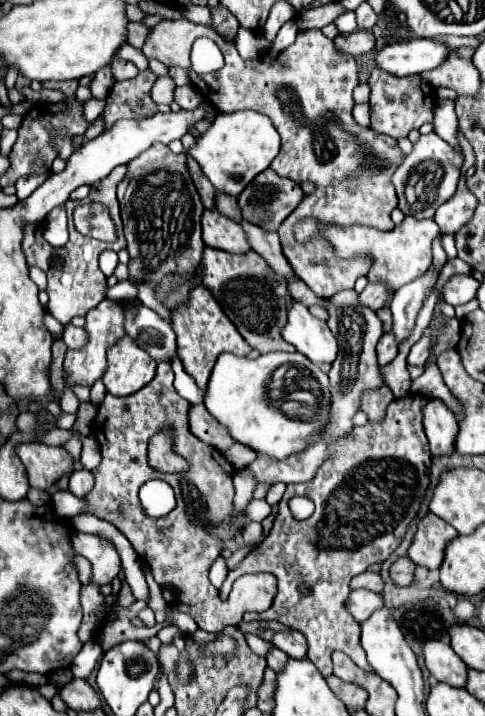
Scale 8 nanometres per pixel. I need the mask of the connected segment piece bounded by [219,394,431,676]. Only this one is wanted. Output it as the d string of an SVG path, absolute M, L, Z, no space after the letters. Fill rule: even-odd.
M409 394L405 398L393 400L387 406L387 414L383 420L377 420L377 422L369 420L365 426L353 428L347 436L335 440L331 444L327 460L321 464L321 468L317 470L313 480L287 486L285 496L279 502L279 514L273 522L269 536L255 548L255 552L247 554L235 570L229 570L225 582L219 590L219 598L227 600L235 578L239 578L243 574L251 574L251 572L253 574L255 572L275 574L279 592L273 600L273 606L263 614L245 612L243 620L247 620L247 622L249 620L277 620L277 622L289 626L291 630L301 632L309 644L307 656L319 668L319 672L323 676L333 674L331 654L335 650L349 654L359 668L369 670L365 652L359 644L359 622L353 616L349 616L349 612L345 608L345 600L351 592L349 580L353 576L365 572L367 566L371 566L375 562L381 564L383 560L389 558L389 554L401 544L407 524L415 518L419 504L425 496L425 490L429 486L427 470L429 470L431 454L429 454L427 436L421 428L421 404L423 402L425 400L419 394ZM293 496L311 498L315 504L313 516L309 516L307 520L293 520L287 514L287 500L291 500Z

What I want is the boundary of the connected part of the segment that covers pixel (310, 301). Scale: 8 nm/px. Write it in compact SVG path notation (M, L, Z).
M287 278L287 288L289 288L289 294L295 298L295 300L301 300L305 306L313 306L313 304L319 304L319 306L325 306L325 300L315 296L309 286L299 280L299 278Z

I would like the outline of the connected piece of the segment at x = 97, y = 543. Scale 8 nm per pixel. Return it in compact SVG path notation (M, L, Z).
M77 532L73 536L75 536L75 552L79 556L85 556L93 566L91 582L97 582L97 584L111 582L119 574L119 568L121 568L121 560L113 544L91 534Z

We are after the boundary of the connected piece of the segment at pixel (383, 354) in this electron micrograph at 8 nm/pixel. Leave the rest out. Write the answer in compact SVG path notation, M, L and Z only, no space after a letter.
M391 332L383 334L381 340L379 340L379 344L377 344L377 360L379 360L379 364L381 366L389 364L397 356L397 352L399 352L399 348L397 348L395 336Z

